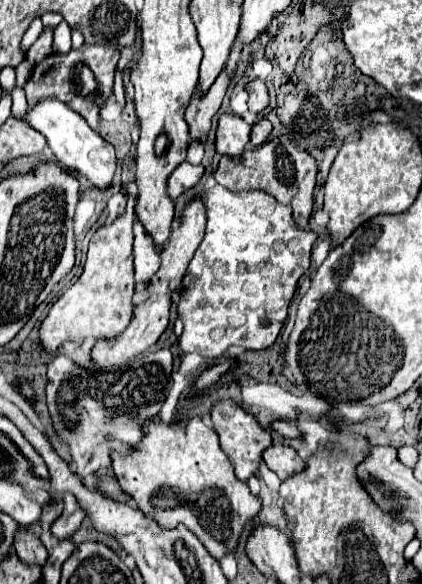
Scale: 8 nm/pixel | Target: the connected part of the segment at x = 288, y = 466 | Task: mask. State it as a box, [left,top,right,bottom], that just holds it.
[262,445,304,479]

